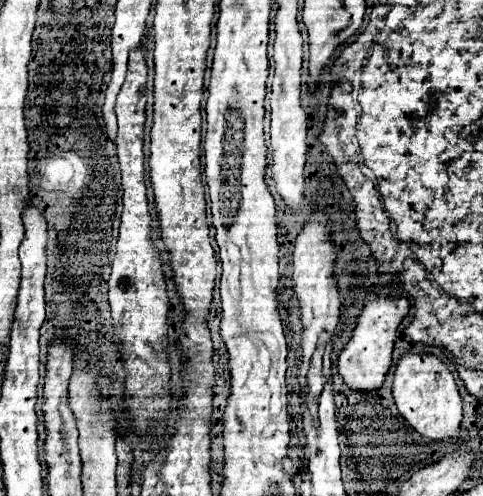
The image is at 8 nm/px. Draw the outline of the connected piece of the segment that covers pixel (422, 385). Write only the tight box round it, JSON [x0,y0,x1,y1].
[393,354,463,440]

